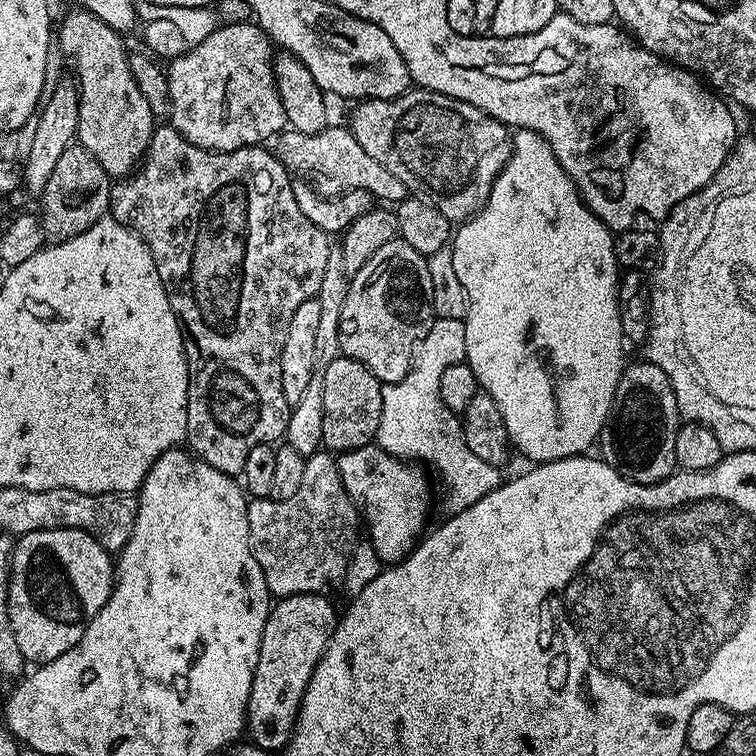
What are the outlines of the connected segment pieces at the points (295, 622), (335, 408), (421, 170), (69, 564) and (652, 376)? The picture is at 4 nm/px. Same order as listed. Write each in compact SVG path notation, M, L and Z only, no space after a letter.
M319 592L298 594L277 599L266 618L266 630L262 630L262 646L258 654L258 666L254 670L254 682L250 686L246 736L251 743L276 754L288 745L300 703L306 688L330 638L336 629L338 608Z
M343 354L336 356L322 378L322 438L323 447L333 454L369 447L376 439L378 418L382 418L382 385L362 362Z
M419 86L404 92L393 100L361 100L352 112L350 130L358 138L358 146L370 158L382 162L394 178L408 187L413 197L433 204L448 220L463 222L483 208L492 189L492 183L512 156L512 136L508 125L486 114L470 102L450 98Z
M77 528L38 530L16 540L10 574L10 626L25 661L39 666L66 654L82 638L86 626L106 606L114 583L114 560L93 536Z
M629 363L620 376L608 421L600 432L598 456L635 484L656 484L677 471L674 438L682 421L670 378L658 366L639 363Z

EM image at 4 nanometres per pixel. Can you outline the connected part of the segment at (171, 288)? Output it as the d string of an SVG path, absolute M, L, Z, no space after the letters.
M171 126L157 127L150 138L148 151L139 165L135 175L117 179L112 186L112 203L110 215L113 220L122 222L136 235L141 236L144 245L154 258L154 266L158 270L158 278L162 278L162 286L170 298L170 306L180 319L184 334L184 353L188 359L188 435L186 444L195 455L199 456L214 470L222 470L222 474L236 478L243 473L246 457L250 450L259 444L272 444L279 441L288 431L288 414L290 406L282 394L282 346L286 346L286 330L290 330L290 318L298 311L302 302L313 299L322 286L322 274L326 274L326 262L333 245L329 233L318 230L294 198L292 189L293 177L280 161L279 155L267 152L264 146L249 146L233 152L211 152L191 144L178 130Z

